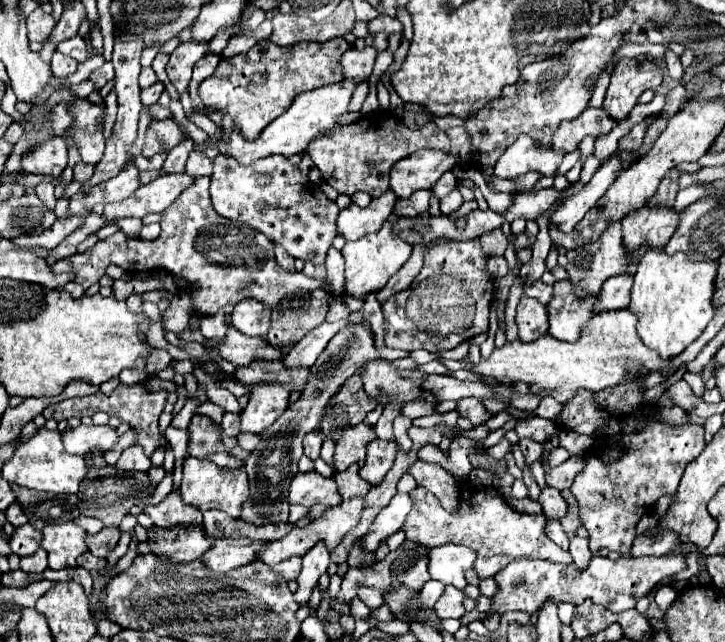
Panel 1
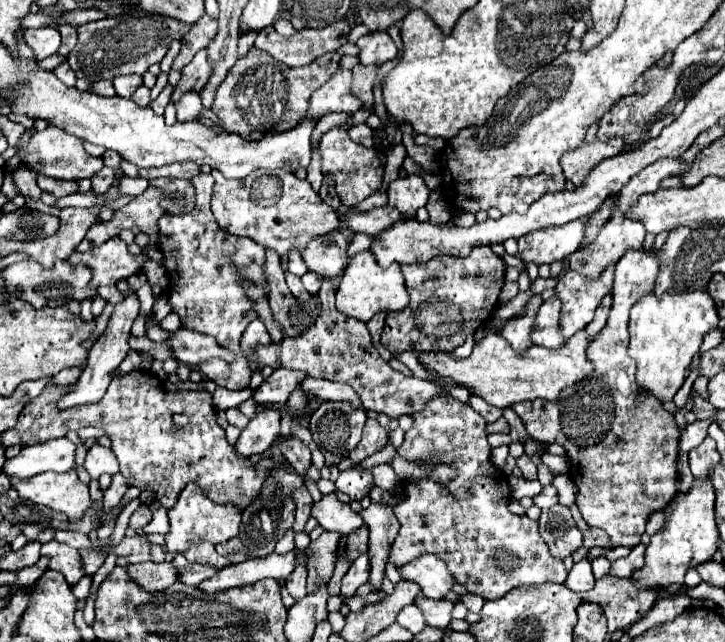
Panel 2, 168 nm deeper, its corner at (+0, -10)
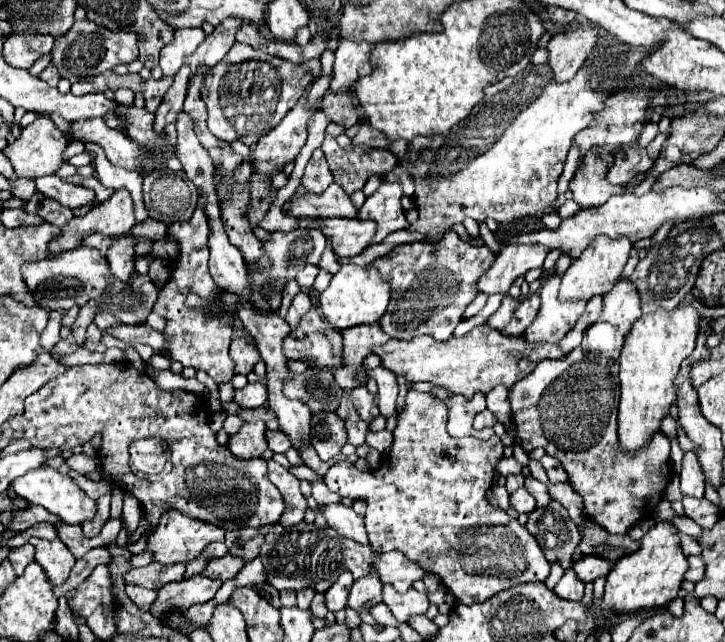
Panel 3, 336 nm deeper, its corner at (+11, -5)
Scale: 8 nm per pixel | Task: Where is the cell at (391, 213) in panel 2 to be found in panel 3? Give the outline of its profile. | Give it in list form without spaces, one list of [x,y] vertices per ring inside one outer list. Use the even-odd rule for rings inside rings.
[[[332,183],[324,193],[314,195],[306,193],[298,199],[292,199],[288,207],[290,217],[348,217],[354,219],[358,209],[352,205],[344,189]]]

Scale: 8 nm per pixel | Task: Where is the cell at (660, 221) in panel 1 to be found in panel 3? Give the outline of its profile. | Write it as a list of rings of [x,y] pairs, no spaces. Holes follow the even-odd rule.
[[[616,281],[614,289],[604,295],[604,311],[600,319],[586,331],[582,345],[568,353],[564,359],[540,361],[538,367],[526,379],[518,381],[510,391],[514,425],[522,449],[544,447],[548,455],[556,457],[570,475],[570,485],[574,487],[574,491],[582,495],[588,519],[596,521],[610,533],[628,533],[636,521],[646,517],[658,505],[658,501],[662,501],[662,491],[670,483],[670,441],[664,433],[654,435],[650,445],[634,453],[620,451],[616,435],[616,409],[620,393],[618,357],[628,329],[632,329],[634,321],[638,321],[642,315],[640,299],[636,295],[636,287],[630,281]]]

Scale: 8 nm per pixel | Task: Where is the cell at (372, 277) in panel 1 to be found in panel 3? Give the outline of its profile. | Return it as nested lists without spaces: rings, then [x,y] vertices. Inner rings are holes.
[[[342,265],[340,271],[332,277],[326,291],[320,293],[318,307],[322,309],[322,315],[334,329],[348,329],[364,323],[378,321],[390,301],[390,285],[380,279],[378,271],[372,267],[358,267],[358,265]]]

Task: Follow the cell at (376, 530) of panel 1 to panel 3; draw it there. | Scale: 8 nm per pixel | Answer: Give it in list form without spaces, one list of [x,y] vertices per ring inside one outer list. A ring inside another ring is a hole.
[[[344,571],[338,577],[338,581],[326,593],[326,607],[328,607],[328,611],[336,613],[336,611],[340,611],[340,609],[346,607],[346,599],[348,599],[348,593],[350,593],[352,583],[354,581],[352,581],[352,575],[348,571]]]

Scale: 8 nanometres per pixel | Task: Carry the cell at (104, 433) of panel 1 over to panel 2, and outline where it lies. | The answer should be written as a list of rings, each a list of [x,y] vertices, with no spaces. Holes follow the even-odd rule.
[[[55,438],[43,444],[23,446],[19,456],[5,462],[3,470],[9,476],[17,476],[17,478],[29,478],[45,470],[65,472],[73,468],[75,450],[77,444],[73,444],[69,438]]]

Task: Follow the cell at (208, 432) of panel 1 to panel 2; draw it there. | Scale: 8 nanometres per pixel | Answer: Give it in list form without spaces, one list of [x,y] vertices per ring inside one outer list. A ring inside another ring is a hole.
[[[135,370],[123,378],[113,372],[113,382],[97,404],[59,410],[55,402],[63,392],[65,390],[53,388],[39,398],[33,398],[19,416],[17,426],[1,434],[3,446],[39,444],[51,438],[61,438],[69,430],[79,430],[83,426],[103,428],[113,442],[121,474],[127,476],[131,486],[153,490],[165,508],[171,508],[177,502],[189,480],[195,480],[213,502],[245,508],[257,496],[267,476],[265,472],[259,474],[249,458],[239,460],[237,450],[225,438],[225,430],[215,422],[211,394],[207,390],[169,392],[157,376]],[[173,414],[189,416],[189,424],[181,426],[179,432],[173,430]]]

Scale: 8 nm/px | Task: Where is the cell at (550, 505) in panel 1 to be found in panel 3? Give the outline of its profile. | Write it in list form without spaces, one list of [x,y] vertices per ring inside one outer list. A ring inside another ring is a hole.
[[[552,501],[544,509],[534,509],[528,515],[526,529],[538,539],[550,563],[558,563],[564,569],[572,565],[572,553],[580,543],[580,533],[558,501]]]

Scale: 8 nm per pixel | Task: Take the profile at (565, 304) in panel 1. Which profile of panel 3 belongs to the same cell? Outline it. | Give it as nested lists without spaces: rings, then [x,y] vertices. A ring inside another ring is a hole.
[[[532,293],[528,299],[520,301],[520,305],[514,309],[510,323],[502,329],[502,333],[506,337],[520,337],[526,331],[526,327],[534,321],[534,317],[538,315],[538,309],[540,309],[540,295]]]

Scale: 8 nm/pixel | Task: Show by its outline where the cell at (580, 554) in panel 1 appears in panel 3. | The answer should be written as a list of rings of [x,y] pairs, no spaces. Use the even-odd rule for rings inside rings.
[[[566,569],[564,577],[554,587],[554,593],[558,597],[566,597],[568,601],[580,601],[584,597],[584,583],[576,579],[576,575],[572,573],[572,569]]]

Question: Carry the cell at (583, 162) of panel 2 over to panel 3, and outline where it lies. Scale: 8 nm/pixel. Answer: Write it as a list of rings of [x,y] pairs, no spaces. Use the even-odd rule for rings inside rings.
[[[596,147],[590,149],[590,153],[592,154],[583,168],[584,175],[582,171],[578,171],[570,181],[570,191],[574,193],[574,201],[584,209],[604,205],[612,195],[622,195],[626,187],[626,185],[608,183],[606,174],[613,164],[613,159],[603,154],[604,149]]]

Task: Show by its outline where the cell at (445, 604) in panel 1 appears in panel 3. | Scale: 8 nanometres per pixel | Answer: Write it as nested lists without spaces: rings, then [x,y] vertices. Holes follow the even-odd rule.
[[[384,585],[382,589],[384,603],[390,607],[392,615],[406,623],[412,615],[424,615],[428,609],[428,597],[424,593],[418,593],[416,589],[408,589],[406,593],[398,593],[392,585]]]

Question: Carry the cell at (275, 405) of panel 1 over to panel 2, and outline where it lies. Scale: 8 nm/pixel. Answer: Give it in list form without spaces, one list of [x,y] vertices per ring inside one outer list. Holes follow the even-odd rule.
[[[265,408],[257,412],[239,436],[235,444],[237,452],[243,456],[263,454],[271,446],[271,442],[279,436],[279,420],[281,420],[279,410]]]

